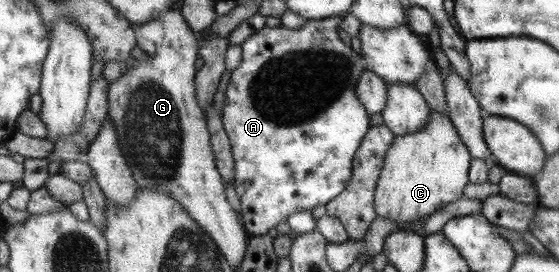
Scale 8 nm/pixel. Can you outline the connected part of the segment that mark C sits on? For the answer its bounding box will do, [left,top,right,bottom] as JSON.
[374,111,470,230]

